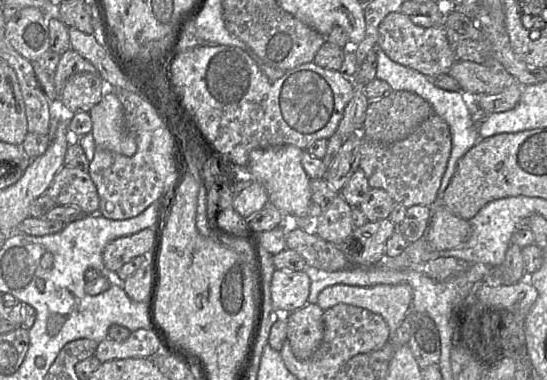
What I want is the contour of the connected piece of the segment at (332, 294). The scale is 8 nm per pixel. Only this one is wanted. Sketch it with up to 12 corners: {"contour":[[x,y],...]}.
{"contour":[[407,283],[336,284],[317,300],[348,304],[380,315],[389,338],[411,310]]}

